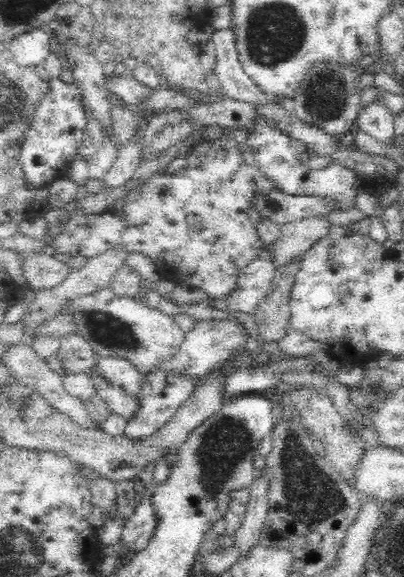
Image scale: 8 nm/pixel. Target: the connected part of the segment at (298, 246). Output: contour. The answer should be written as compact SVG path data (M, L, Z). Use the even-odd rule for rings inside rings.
M303 217L280 227L279 238L269 247L278 265L302 260L302 256L333 227L323 217Z

